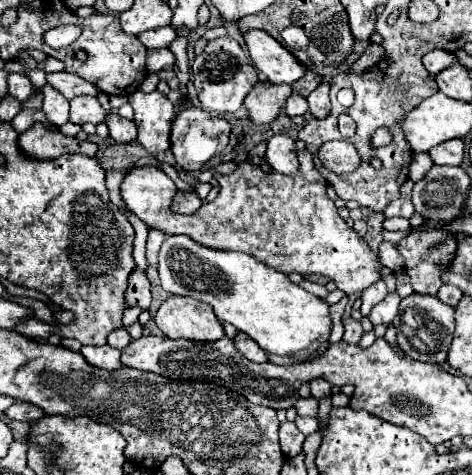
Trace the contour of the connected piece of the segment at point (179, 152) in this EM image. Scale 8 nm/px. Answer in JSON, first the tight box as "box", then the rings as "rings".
{"box":[170,107,230,171],"rings":[[[190,107],[180,111],[180,115],[176,115],[176,119],[172,121],[172,133],[170,133],[170,141],[172,141],[172,153],[176,157],[176,163],[184,169],[184,171],[200,171],[214,155],[218,155],[220,151],[224,151],[224,147],[228,145],[228,137],[230,137],[230,123],[218,115],[210,115],[198,107]]]}

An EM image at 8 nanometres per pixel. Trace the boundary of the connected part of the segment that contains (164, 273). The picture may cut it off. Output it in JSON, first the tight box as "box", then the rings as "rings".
{"box":[158,235,332,361],"rings":[[[172,235],[164,239],[158,261],[160,285],[168,293],[208,303],[220,321],[232,323],[266,353],[306,361],[330,337],[332,319],[328,315],[328,303],[294,285],[288,275],[270,269],[248,253],[216,251],[200,247],[184,235]]]}

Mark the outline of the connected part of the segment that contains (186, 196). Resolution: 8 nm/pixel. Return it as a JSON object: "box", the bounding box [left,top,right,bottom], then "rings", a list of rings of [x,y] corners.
{"box":[172,193,202,215],"rings":[[[176,193],[174,201],[172,201],[172,211],[174,213],[184,213],[184,215],[192,215],[198,211],[198,207],[202,205],[200,197],[194,193]]]}

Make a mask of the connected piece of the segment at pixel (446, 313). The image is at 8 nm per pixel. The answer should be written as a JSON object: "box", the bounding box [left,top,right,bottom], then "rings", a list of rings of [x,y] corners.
{"box":[392,293,454,363],"rings":[[[414,293],[400,301],[400,311],[398,311],[396,319],[392,321],[392,325],[396,327],[398,345],[408,357],[412,357],[416,361],[428,361],[428,363],[446,361],[448,347],[452,343],[452,329],[454,329],[454,309],[450,305],[442,303],[434,295]]]}

